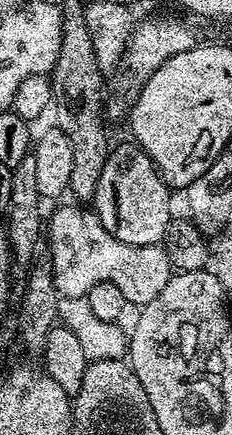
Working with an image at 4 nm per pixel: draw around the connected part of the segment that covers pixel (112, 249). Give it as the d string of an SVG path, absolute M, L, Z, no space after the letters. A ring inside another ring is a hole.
M72 204L58 209L46 224L46 242L48 238L48 248L52 251L50 267L59 295L87 297L88 291L98 286L98 282L110 282L122 290L129 305L143 306L154 302L174 275L167 251L160 244L130 246L118 242L118 238L102 226L95 211L83 212L75 208L80 206Z

